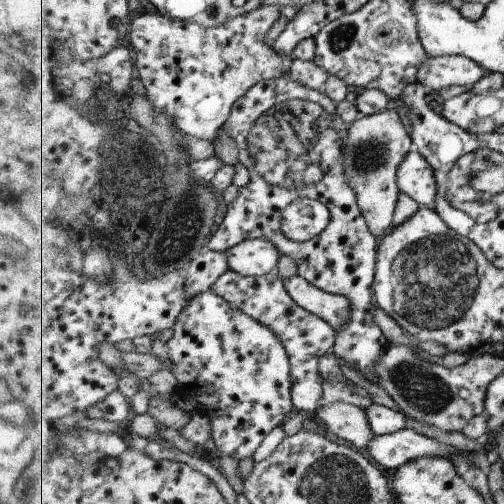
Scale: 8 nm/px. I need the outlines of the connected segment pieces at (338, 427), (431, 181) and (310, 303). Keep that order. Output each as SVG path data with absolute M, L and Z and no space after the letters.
M338 402L321 406L318 416L340 440L351 442L357 449L371 448L371 440L375 438L375 434L366 410L354 404Z
M416 149L407 154L399 164L398 186L400 192L411 196L418 204L434 204L438 200L438 181L434 169Z
M298 274L285 279L284 284L290 296L302 308L322 317L337 333L351 322L351 300L347 296L324 292Z

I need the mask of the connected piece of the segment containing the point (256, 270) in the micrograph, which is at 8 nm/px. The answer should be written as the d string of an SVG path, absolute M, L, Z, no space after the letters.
M248 239L227 251L230 270L245 277L261 278L275 272L282 253L266 239Z

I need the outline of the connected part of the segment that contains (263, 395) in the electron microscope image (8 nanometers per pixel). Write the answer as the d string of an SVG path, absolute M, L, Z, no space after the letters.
M208 291L199 294L193 302L185 308L184 312L177 318L174 334L167 343L167 354L173 360L173 373L178 381L178 392L181 397L193 398L202 405L202 413L211 418L213 424L212 443L213 451L220 456L229 456L234 460L241 461L251 459L255 452L262 447L263 440L271 437L282 426L288 418L296 411L293 399L293 376L290 369L290 354L287 353L286 346L283 345L282 338L269 326L261 324L254 317L248 316L245 312L234 308L225 298L217 293Z

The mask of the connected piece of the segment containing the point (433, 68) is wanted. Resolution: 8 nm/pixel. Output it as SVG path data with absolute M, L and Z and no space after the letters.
M462 56L429 57L419 70L419 83L429 90L443 90L462 85L471 88L479 83L488 71L481 64Z

